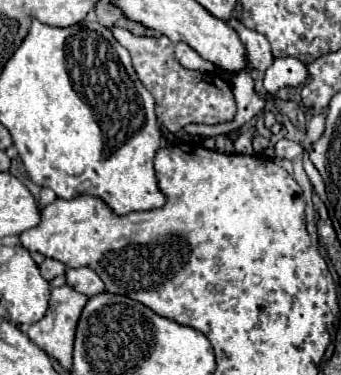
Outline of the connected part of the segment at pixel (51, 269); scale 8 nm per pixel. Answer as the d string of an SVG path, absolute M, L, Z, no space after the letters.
M45 258L45 262L39 266L41 268L41 276L51 282L55 276L61 276L65 272L65 266L53 258Z

